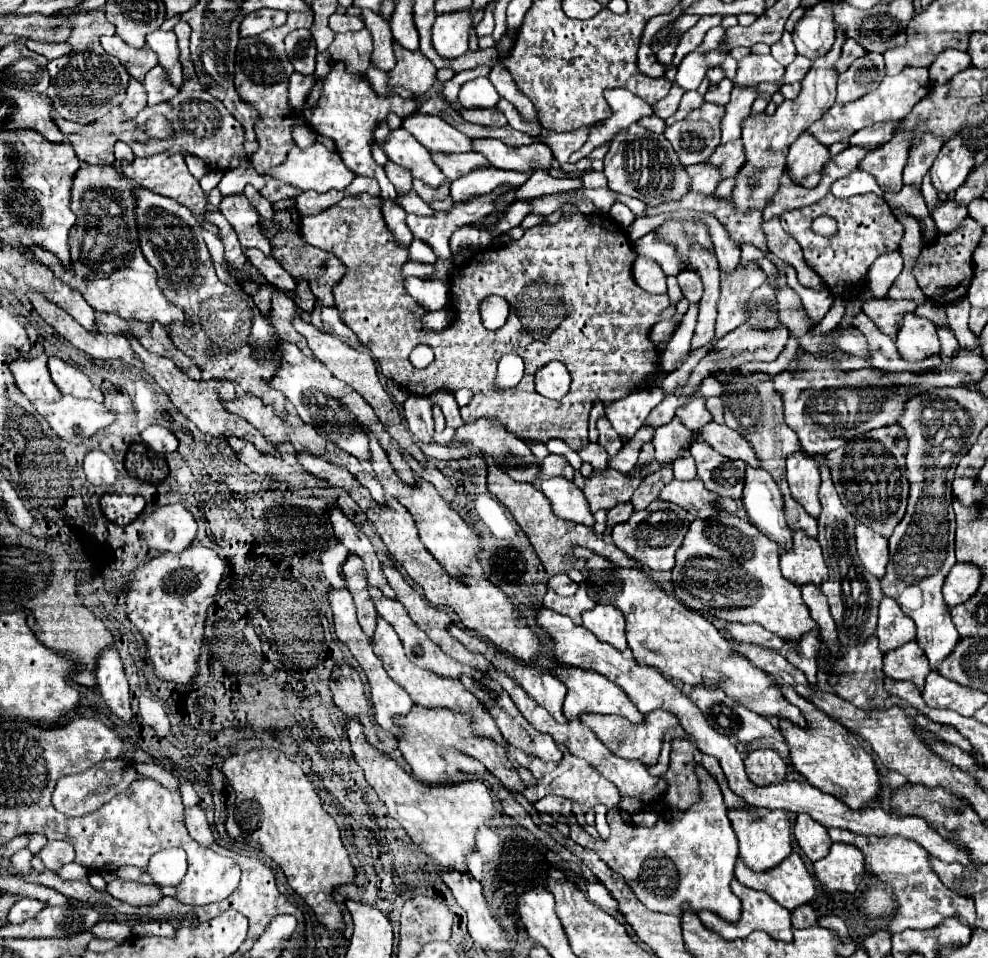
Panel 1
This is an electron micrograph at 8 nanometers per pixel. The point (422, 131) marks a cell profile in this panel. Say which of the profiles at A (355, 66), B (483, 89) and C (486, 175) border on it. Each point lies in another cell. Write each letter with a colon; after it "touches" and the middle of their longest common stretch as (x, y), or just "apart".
A: apart
B: apart
C: apart

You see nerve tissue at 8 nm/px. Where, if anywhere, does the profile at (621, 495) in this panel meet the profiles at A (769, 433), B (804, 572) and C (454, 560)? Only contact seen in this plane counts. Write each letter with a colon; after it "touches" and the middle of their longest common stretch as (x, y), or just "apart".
A: apart
B: apart
C: apart

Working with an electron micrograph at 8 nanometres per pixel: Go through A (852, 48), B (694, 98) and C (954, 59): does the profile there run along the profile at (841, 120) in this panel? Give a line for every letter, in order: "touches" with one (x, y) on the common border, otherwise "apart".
A: apart
B: apart
C: touches (929, 76)

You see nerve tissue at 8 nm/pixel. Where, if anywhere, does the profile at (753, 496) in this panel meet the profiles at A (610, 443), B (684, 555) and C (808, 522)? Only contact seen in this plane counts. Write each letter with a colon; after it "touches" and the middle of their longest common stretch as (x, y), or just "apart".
A: apart
B: touches (764, 535)
C: touches (785, 518)

